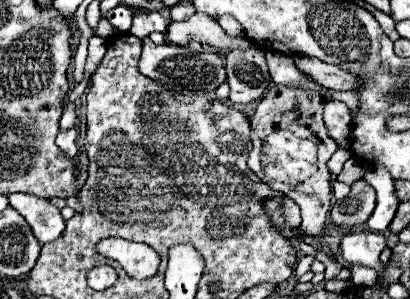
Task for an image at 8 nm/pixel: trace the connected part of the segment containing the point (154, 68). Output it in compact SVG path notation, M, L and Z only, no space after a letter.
M149 36L143 38L143 54L139 60L139 72L167 90L187 90L187 92L207 92L215 90L225 82L225 58L219 52L193 52L187 46L155 46Z

